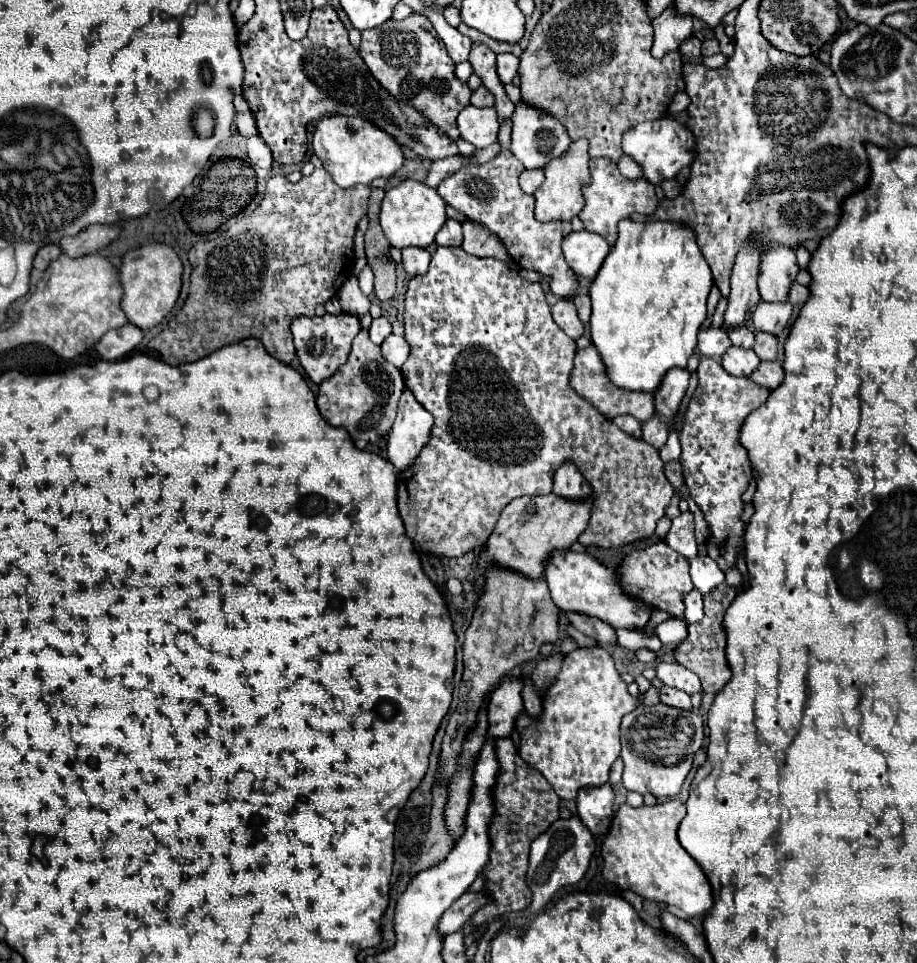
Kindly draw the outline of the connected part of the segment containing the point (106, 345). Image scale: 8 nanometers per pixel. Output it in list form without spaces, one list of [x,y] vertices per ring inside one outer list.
[[[124,324],[116,330],[108,330],[96,344],[96,352],[104,360],[120,360],[136,350],[136,346],[142,342],[144,334],[140,328],[132,324]]]

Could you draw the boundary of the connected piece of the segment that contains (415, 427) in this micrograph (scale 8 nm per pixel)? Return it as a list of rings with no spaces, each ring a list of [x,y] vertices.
[[[404,388],[398,406],[398,416],[388,432],[388,460],[398,470],[404,470],[414,462],[418,450],[430,438],[432,422],[432,416],[412,396],[412,390]]]

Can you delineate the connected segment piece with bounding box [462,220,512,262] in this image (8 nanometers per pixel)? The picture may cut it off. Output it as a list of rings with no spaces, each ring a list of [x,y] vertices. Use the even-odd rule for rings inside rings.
[[[466,220],[464,222],[464,244],[462,248],[472,254],[472,256],[490,256],[502,262],[512,262],[510,254],[506,252],[506,248],[502,246],[500,238],[492,232],[488,232],[488,228],[484,228],[480,222],[472,222]]]

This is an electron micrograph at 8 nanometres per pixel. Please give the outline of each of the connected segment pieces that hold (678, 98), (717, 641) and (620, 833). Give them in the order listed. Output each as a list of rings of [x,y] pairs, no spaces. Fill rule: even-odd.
[[[678,92],[676,96],[674,96],[674,100],[672,100],[672,104],[670,104],[670,112],[672,114],[678,114],[678,112],[682,112],[682,110],[686,110],[688,108],[688,104],[690,104],[690,98],[688,98],[688,94],[686,92]]]
[[[726,582],[716,586],[716,590],[710,590],[704,596],[704,618],[698,624],[688,626],[688,642],[684,642],[684,646],[678,646],[674,650],[676,662],[698,674],[702,682],[702,692],[716,694],[730,680],[730,666],[726,660],[726,632],[722,628],[722,620],[734,598],[736,598],[736,590],[730,588]]]
[[[666,800],[652,808],[630,808],[628,804],[622,804],[602,844],[602,876],[620,890],[632,890],[648,900],[674,904],[688,916],[698,918],[714,906],[714,896],[702,868],[676,838],[678,824],[684,816],[686,806],[680,800]]]

